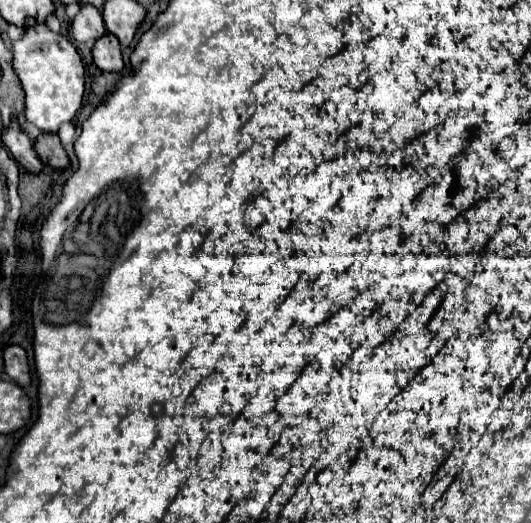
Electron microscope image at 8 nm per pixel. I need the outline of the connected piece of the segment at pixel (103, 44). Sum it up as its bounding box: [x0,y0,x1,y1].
[93,34,123,72]

